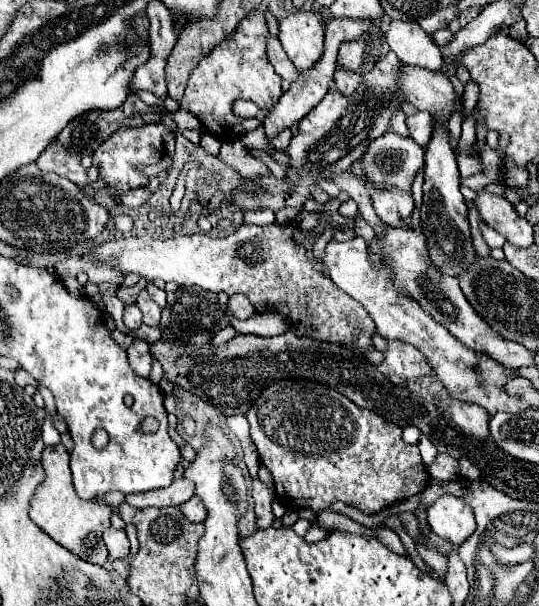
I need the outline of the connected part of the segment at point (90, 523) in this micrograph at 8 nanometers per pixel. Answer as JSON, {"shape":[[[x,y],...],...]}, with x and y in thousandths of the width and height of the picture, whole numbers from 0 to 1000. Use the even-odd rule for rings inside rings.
{"shape":[[[113,731],[102,738],[83,738],[76,751],[76,764],[83,774],[83,794],[65,807],[65,817],[54,837],[54,856],[72,873],[80,873],[95,889],[102,889],[109,899],[117,899],[121,906],[128,906],[154,926],[195,936],[202,913],[199,913],[199,903],[187,883],[202,870],[206,837],[195,830],[147,823],[147,817],[135,807],[135,794],[132,794],[128,748]]]}

